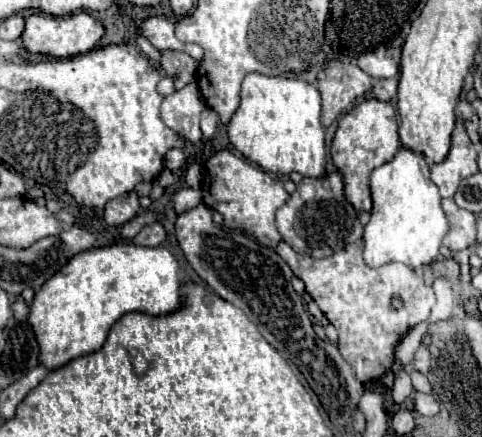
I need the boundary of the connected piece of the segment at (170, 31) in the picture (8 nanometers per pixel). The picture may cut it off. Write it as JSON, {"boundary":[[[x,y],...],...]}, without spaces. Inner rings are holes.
{"boundary":[[[152,16],[152,18],[146,18],[140,26],[138,26],[140,34],[150,40],[150,44],[158,50],[184,50],[184,52],[190,52],[192,54],[192,48],[190,44],[184,44],[180,42],[176,36],[174,36],[174,24],[162,16]]]}

